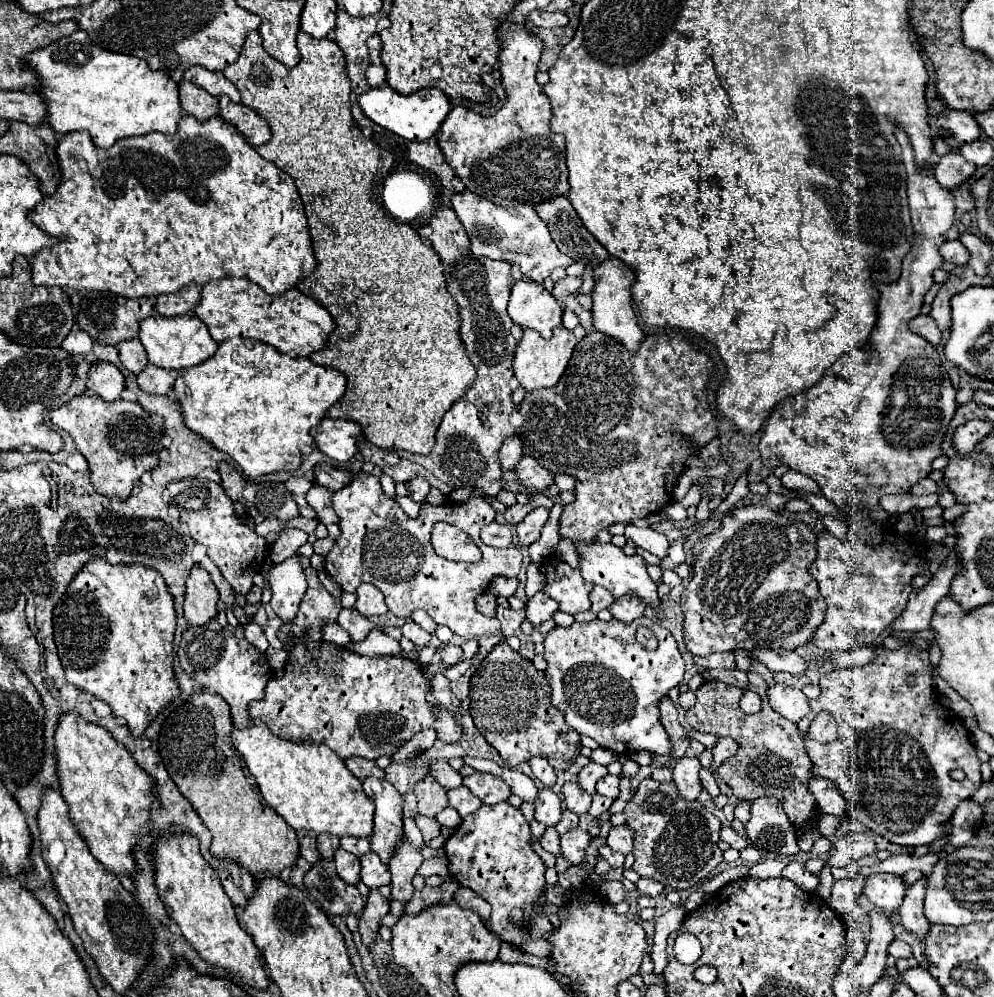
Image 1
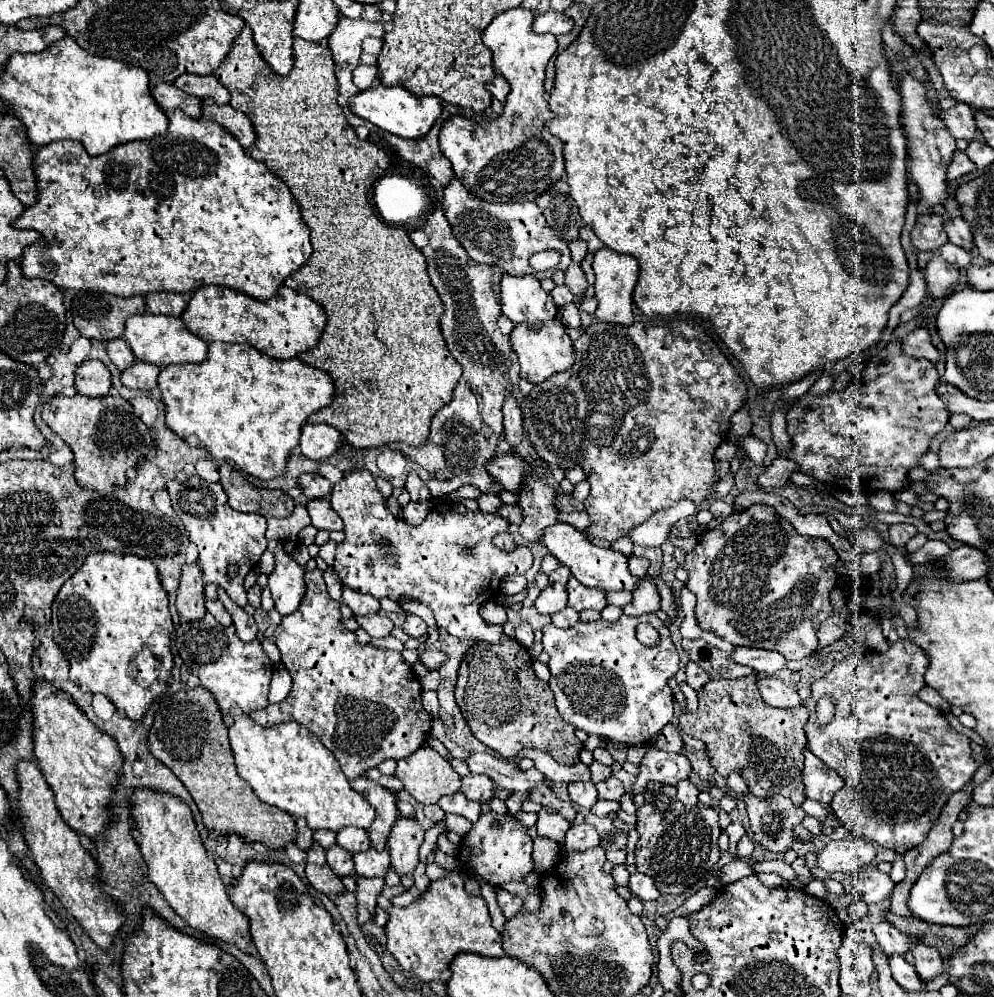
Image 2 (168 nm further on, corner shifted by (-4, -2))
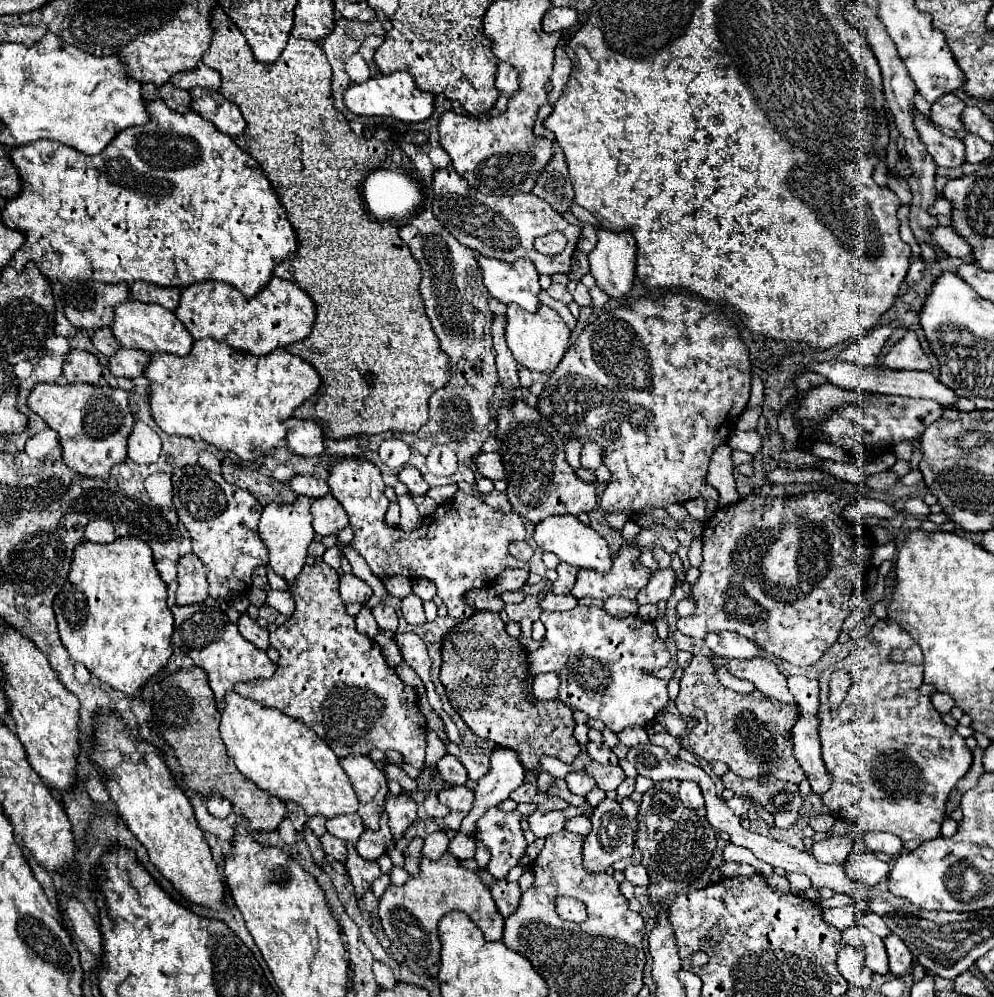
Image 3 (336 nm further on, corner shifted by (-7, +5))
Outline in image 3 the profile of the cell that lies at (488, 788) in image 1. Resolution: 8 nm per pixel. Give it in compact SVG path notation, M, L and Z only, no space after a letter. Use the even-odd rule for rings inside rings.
M445 754L443 758L439 758L437 760L437 770L439 770L439 776L445 782L453 782L453 784L465 784L467 782L467 770L457 760L457 756Z

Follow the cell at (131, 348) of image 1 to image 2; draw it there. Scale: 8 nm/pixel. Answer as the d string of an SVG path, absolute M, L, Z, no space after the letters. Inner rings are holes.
M116 339L108 343L108 357L112 359L112 363L122 371L128 369L136 363L136 357L132 353L132 349L128 347L128 343L124 339Z

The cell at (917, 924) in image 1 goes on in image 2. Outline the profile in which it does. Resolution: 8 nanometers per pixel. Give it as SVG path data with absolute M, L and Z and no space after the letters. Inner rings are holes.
M912 941L910 951L912 951L914 959L916 959L914 967L918 969L920 977L924 977L924 981L930 981L936 975L940 975L940 971L942 971L942 957L940 957L940 953L936 953L938 951L936 947L926 945L924 941Z

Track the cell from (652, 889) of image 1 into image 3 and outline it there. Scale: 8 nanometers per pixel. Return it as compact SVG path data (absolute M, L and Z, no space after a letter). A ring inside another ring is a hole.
M639 864L639 866L629 866L625 868L625 878L633 884L633 886L647 886L649 878L647 878L647 870Z

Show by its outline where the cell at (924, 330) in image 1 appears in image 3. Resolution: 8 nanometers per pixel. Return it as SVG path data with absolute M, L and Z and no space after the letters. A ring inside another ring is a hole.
M909 330L885 354L883 366L891 368L891 370L929 370L931 368L931 362L923 354L921 344L919 344L915 332Z

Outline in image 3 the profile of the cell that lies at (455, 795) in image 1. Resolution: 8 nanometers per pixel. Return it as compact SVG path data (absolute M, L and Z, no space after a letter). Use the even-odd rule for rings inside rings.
M455 786L451 790L441 790L439 802L445 804L449 810L469 812L473 806L473 792L467 786Z

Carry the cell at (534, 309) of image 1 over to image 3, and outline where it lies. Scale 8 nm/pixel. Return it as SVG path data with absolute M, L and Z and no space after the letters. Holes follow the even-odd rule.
M477 256L479 270L483 274L483 284L493 298L503 304L519 304L521 308L535 312L539 306L537 292L539 274L529 258L519 258L515 262L503 262L487 256Z

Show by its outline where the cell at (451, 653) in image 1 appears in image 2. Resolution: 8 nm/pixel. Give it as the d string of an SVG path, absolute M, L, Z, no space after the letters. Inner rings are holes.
M424 649L424 651L420 651L420 659L432 671L432 669L440 667L442 663L446 663L446 653L438 651L438 649Z

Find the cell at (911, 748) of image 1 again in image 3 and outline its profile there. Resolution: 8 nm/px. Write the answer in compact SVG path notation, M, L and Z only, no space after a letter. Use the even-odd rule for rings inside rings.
M891 618L879 620L867 634L865 646L855 646L851 654L829 666L821 678L821 708L819 708L819 734L821 756L831 776L831 788L821 796L825 806L837 816L859 824L863 832L891 832L901 838L903 848L915 850L919 844L937 838L943 820L947 818L945 806L949 792L955 788L971 766L971 750L965 746L955 728L947 726L927 696L921 696L917 682L923 682L923 654L917 642ZM901 648L905 662L893 664L887 660L889 652ZM845 668L851 674L851 686L839 708L829 706L829 680L831 672Z

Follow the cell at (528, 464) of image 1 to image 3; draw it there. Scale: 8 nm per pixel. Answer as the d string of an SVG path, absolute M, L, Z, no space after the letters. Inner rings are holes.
M481 452L481 454L477 454L477 458L473 462L475 462L475 468L481 476L491 478L491 480L503 480L505 478L505 470L503 470L501 458L497 452Z

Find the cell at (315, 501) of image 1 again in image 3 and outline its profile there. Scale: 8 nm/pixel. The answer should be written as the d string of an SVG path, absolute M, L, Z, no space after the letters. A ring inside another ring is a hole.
M325 494L323 498L313 500L311 514L313 514L313 528L321 536L327 536L327 534L337 536L339 530L349 526L349 518L343 506L339 506L339 502L331 494Z

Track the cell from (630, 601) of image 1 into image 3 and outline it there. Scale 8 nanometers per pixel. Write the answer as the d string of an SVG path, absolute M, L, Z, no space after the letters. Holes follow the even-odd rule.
M663 568L655 570L651 582L637 594L639 604L659 604L661 600L669 600L675 586L675 570Z

